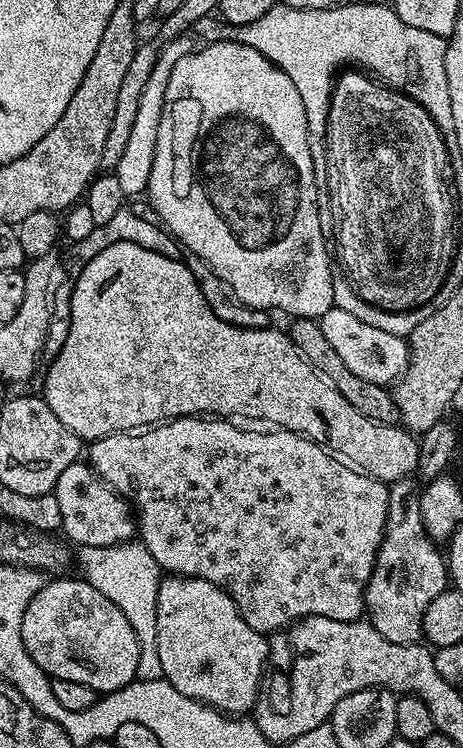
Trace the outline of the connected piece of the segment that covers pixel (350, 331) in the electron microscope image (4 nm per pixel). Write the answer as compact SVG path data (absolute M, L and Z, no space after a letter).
M332 307L326 310L326 314L318 317L322 326L322 334L330 341L330 346L366 382L383 384L385 386L395 385L396 381L403 376L408 368L408 342L403 336L386 334L386 330L378 330L378 326L370 326L370 322L362 322L362 318L354 318L350 310Z

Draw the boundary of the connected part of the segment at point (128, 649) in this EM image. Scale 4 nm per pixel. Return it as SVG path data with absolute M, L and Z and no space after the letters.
M83 578L49 579L44 588L30 598L30 606L26 606L26 614L22 618L22 642L30 658L34 658L34 662L38 662L40 669L49 677L82 682L82 686L90 686L98 694L125 688L136 679L139 642L133 627L127 622L126 614L122 614L122 610L118 610L106 594L98 594L98 590L94 590L94 586Z

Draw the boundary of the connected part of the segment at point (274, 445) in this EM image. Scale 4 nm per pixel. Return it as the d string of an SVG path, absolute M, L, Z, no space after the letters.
M207 415L199 416L180 416L177 420L165 420L155 426L149 427L147 430L137 434L131 432L115 432L109 436L103 436L97 440L91 441L86 448L87 463L92 465L92 468L99 474L100 477L107 482L119 496L123 496L128 501L129 505L134 509L134 515L138 525L139 539L146 546L146 550L150 550L150 554L154 554L154 562L158 562L158 566L165 573L174 576L193 576L194 578L202 578L206 582L214 582L214 586L218 586L225 592L228 597L238 606L238 610L242 614L242 618L246 618L246 622L254 630L271 634L287 629L289 626L296 623L298 620L305 620L307 616L325 616L326 618L334 618L335 620L359 620L365 615L364 607L364 591L370 582L370 574L374 570L374 562L376 555L380 549L380 543L384 538L386 530L387 514L388 514L388 484L382 480L375 480L372 476L367 476L360 469L352 467L350 464L345 464L339 456L328 451L327 448L315 444L313 440L307 436L300 436L297 432L286 432L283 430L268 430L272 432L247 432L244 428L239 428L239 423L233 422L228 418L209 418Z

